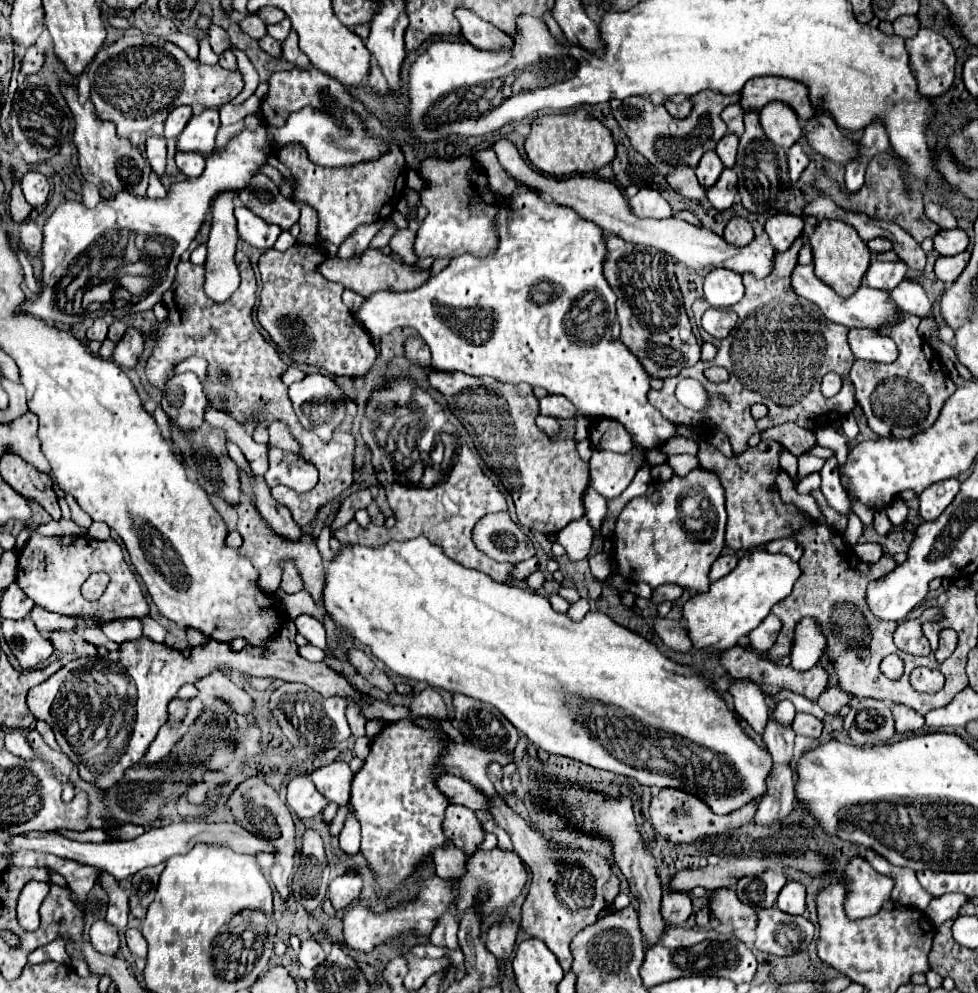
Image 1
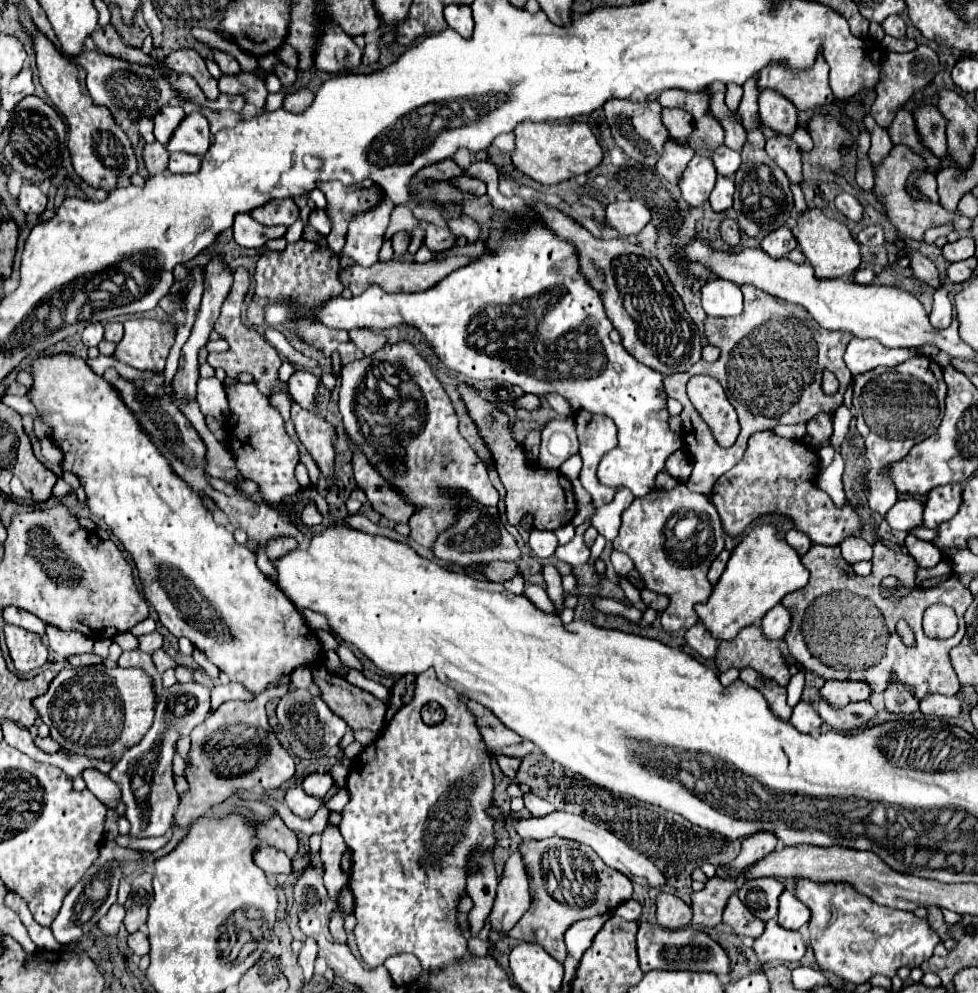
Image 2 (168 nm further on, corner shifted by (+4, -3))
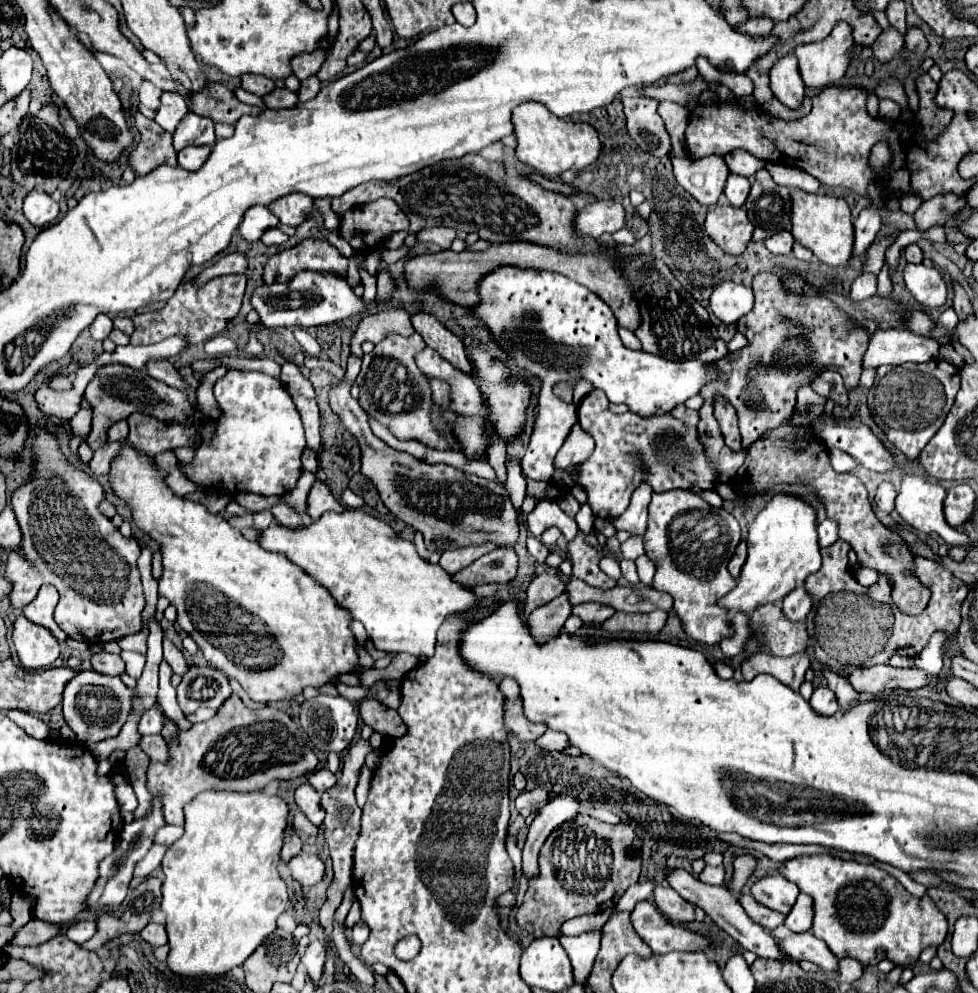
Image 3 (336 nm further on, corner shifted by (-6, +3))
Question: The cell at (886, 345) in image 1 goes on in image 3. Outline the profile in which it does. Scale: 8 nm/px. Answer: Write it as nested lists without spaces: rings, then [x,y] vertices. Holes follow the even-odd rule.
[[[877,329],[863,355],[863,369],[881,365],[903,365],[907,361],[921,363],[939,357],[941,343],[931,337],[917,337],[907,329]]]

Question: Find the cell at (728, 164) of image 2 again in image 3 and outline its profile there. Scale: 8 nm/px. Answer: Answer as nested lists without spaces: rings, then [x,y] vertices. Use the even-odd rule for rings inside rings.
[[[737,149],[737,151],[731,151],[725,155],[725,163],[729,167],[731,173],[735,175],[743,175],[743,177],[753,177],[755,171],[759,171],[761,167],[765,167],[765,163],[761,159],[757,159],[755,155],[743,151],[743,149]]]

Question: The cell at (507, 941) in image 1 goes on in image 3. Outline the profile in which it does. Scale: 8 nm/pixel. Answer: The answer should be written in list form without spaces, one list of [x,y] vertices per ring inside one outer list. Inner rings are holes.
[[[561,793],[555,799],[551,799],[549,805],[529,825],[527,841],[525,841],[525,847],[523,847],[523,875],[527,879],[537,877],[539,849],[547,841],[549,833],[553,829],[557,829],[561,823],[575,817],[577,809],[579,809],[579,801],[575,797],[571,797],[569,793]]]

